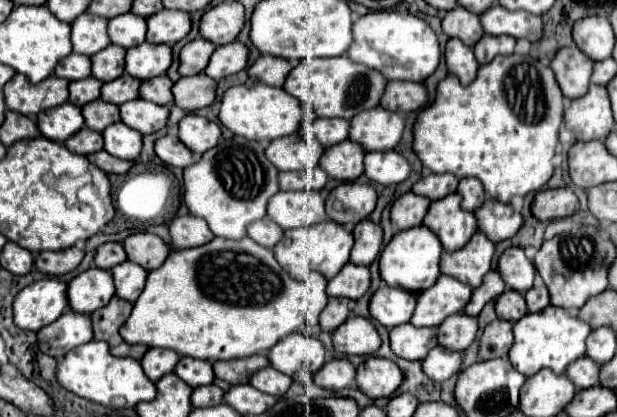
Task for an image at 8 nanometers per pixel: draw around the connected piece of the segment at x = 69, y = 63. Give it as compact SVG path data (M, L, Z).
M72 52L58 62L58 66L54 68L54 74L58 78L66 78L66 80L88 78L90 76L90 58L84 56L84 54L74 54Z

